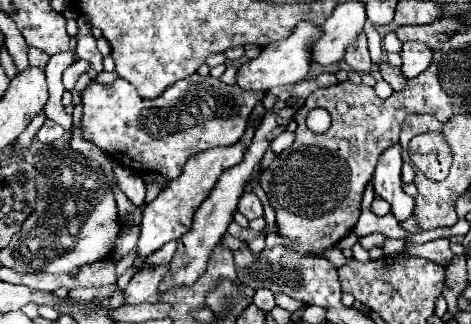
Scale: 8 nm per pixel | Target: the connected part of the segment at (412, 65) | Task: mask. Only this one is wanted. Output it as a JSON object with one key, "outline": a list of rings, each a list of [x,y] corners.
{"outline":[[[405,42],[401,50],[401,72],[407,72],[407,78],[419,76],[429,64],[431,64],[431,52],[425,48],[425,44],[415,44],[415,42]]]}

